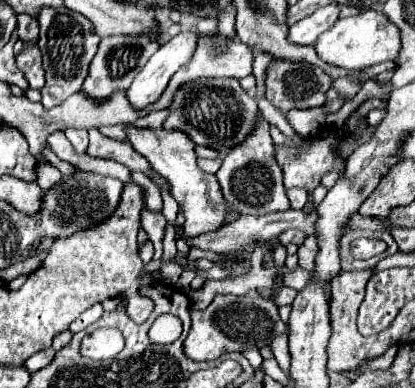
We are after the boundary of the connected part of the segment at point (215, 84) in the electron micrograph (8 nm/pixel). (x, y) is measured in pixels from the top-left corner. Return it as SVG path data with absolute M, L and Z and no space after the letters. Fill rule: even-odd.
M201 78L177 90L175 102L171 104L171 116L165 120L163 128L183 130L195 144L209 144L221 154L227 154L233 144L241 142L253 130L255 114L257 102L241 88L237 78Z

